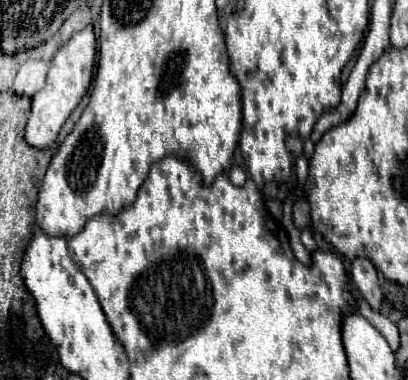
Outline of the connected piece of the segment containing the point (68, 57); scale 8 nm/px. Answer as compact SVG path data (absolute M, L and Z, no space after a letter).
M85 27L67 45L59 49L55 59L51 61L51 69L47 73L47 85L33 95L31 117L25 127L25 141L31 147L49 149L55 143L63 123L69 119L71 111L79 105L81 97L89 89L93 67L95 67L95 35L93 27Z

